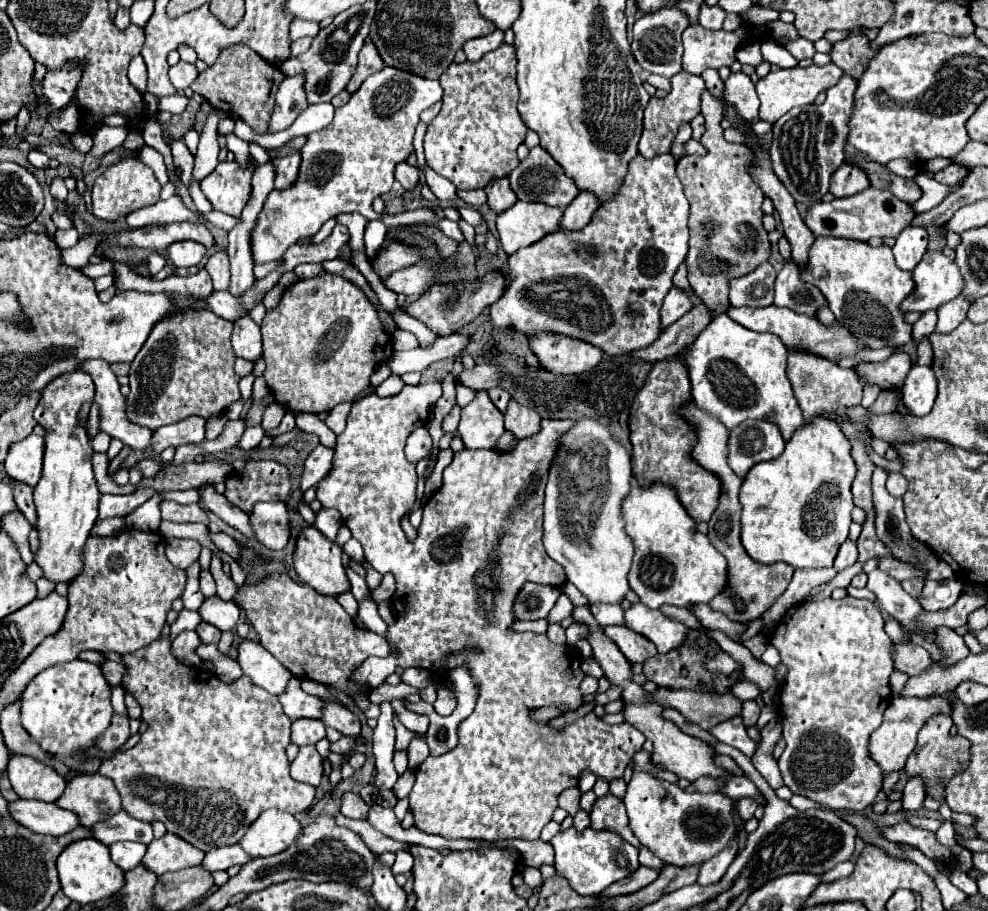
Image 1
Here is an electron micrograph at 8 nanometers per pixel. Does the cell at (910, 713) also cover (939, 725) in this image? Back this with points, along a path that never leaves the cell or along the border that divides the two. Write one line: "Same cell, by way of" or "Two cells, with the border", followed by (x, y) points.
Two cells, with the border (905, 769), (908, 756), (916, 747), (920, 728), (937, 711)

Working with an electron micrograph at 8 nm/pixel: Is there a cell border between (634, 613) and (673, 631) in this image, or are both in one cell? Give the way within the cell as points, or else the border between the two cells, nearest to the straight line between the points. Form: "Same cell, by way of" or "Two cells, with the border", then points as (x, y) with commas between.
Same cell, by way of (654, 624)

